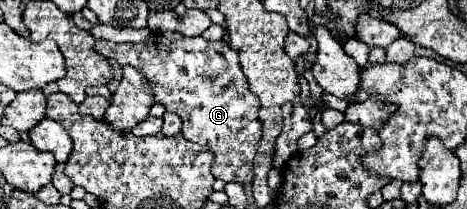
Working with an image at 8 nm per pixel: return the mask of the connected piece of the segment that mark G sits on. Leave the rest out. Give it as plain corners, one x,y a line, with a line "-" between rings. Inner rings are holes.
153,35
141,43
97,39
95,49
107,59
135,67
151,81
155,101
183,119
183,137
213,151
215,163
211,173
215,179
237,181
243,185
253,181
253,157
261,139
261,123
257,117
261,103
249,91
235,49
225,41
207,41
203,37
169,41
163,35

